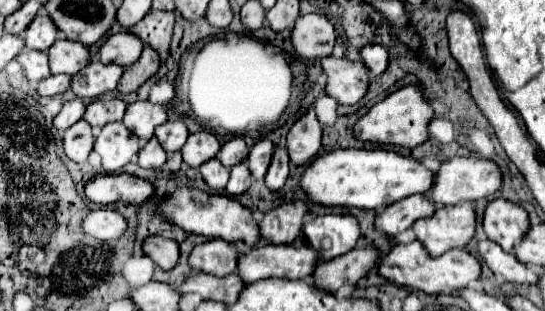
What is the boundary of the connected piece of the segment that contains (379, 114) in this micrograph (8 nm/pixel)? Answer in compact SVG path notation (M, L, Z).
M405 85L399 91L391 93L387 99L383 99L381 103L377 103L375 107L371 107L367 115L363 115L355 125L355 135L361 141L373 141L379 145L399 145L399 147L413 149L429 139L427 125L431 123L433 115L435 115L433 107L423 95L423 91L417 85Z

